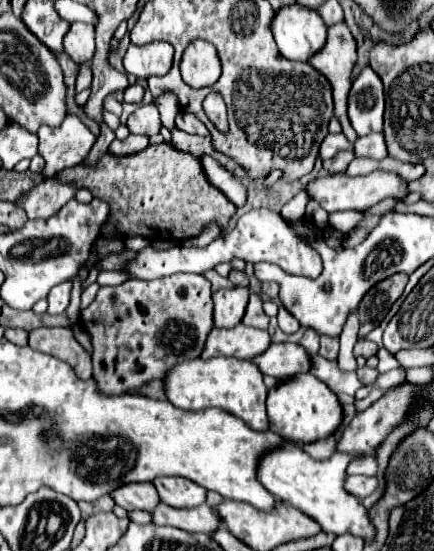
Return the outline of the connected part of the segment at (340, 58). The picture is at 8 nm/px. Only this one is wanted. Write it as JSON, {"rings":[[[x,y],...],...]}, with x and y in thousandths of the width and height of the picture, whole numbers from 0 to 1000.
{"rings":[[[795,42],[758,49],[749,89],[740,89],[740,96],[730,96],[712,114],[758,143],[767,158],[772,212],[781,216],[795,249],[813,260],[823,245],[800,216],[800,176],[813,151],[809,132],[823,114],[823,74]]]}

